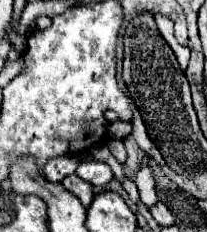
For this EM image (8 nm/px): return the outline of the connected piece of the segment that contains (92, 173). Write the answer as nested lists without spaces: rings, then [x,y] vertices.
[[[82,161],[76,169],[76,175],[92,185],[98,185],[98,187],[104,187],[114,177],[112,169],[100,161]]]

